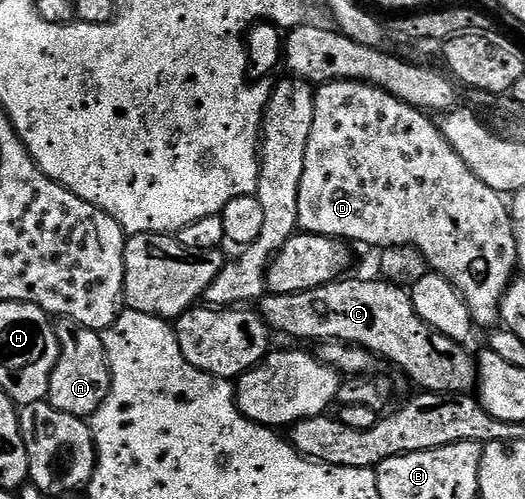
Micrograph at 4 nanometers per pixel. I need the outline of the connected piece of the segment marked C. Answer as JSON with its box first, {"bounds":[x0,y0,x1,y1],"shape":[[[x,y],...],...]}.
{"bounds":[257,278,477,394],"shape":[[[340,278],[332,284],[323,284],[320,288],[310,288],[304,292],[293,294],[277,294],[272,292],[264,295],[258,301],[257,311],[263,317],[267,327],[272,333],[283,336],[292,336],[292,341],[315,340],[314,342],[326,342],[328,340],[339,340],[343,344],[355,344],[358,348],[366,348],[380,361],[392,364],[400,368],[409,379],[425,392],[453,392],[456,394],[467,394],[477,384],[477,360],[474,355],[467,353],[464,345],[453,342],[453,338],[445,338],[445,334],[437,334],[425,322],[421,322],[421,314],[413,310],[411,293],[406,288],[397,284],[390,284],[382,278],[375,280],[347,280]]]}

